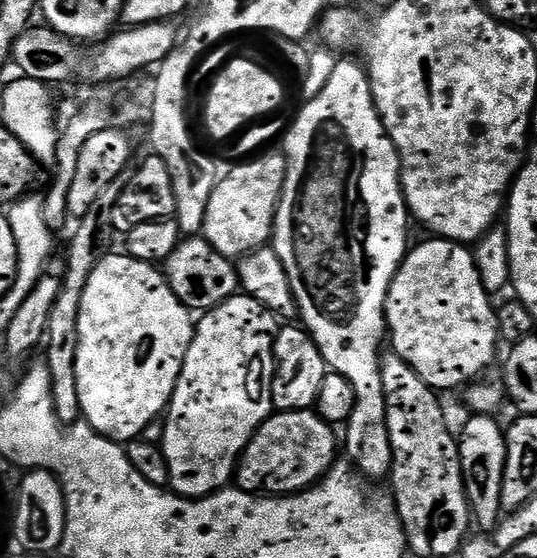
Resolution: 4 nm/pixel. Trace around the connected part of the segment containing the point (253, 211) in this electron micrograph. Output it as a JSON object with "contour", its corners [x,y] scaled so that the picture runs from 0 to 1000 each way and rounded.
{"contour":[[[492,274],[438,297],[445,299],[402,326],[397,353],[389,353],[389,375],[382,375],[382,403],[374,416],[387,439],[432,468],[507,434],[512,376],[520,371],[534,315],[534,285],[523,274]]]}

